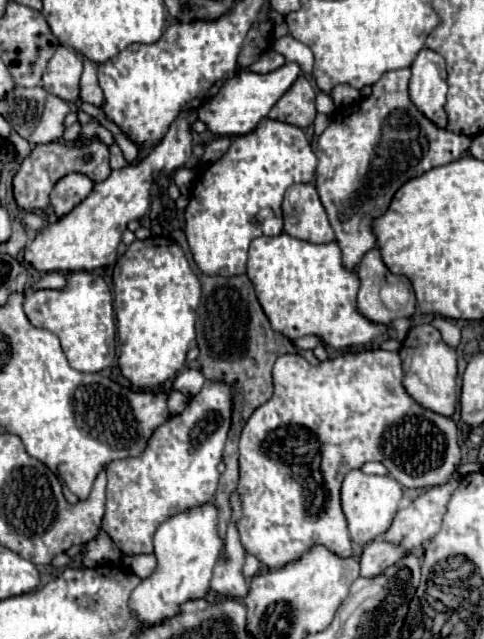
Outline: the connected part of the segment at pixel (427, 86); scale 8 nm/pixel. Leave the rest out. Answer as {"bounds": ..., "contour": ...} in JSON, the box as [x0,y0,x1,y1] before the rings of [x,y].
{"bounds":[409,49,447,129],"contour":[[[421,49],[411,65],[411,81],[409,81],[409,97],[411,103],[439,129],[447,129],[447,113],[445,113],[445,97],[447,97],[447,71],[445,61],[439,53],[431,49]]]}

